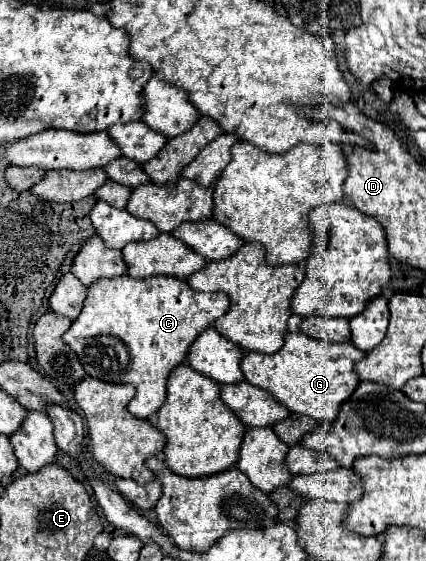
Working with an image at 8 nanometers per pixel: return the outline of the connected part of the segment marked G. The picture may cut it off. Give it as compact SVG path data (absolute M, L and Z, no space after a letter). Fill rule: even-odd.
M287 333L285 345L273 355L247 353L241 361L245 381L255 387L269 391L279 403L283 403L291 413L301 413L313 417L315 421L333 423L341 405L353 395L359 385L355 373L355 363L365 357L353 343L325 343L305 333Z

